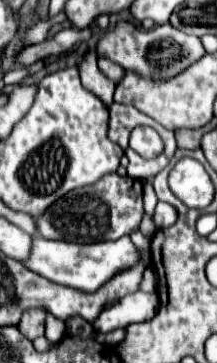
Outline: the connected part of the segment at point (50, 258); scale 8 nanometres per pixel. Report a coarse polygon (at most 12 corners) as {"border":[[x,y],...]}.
{"border":[[33,237],[21,263],[93,293],[135,265],[129,237],[91,245]]}

